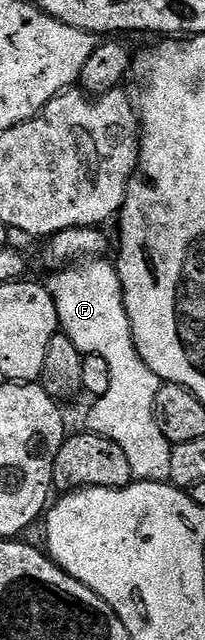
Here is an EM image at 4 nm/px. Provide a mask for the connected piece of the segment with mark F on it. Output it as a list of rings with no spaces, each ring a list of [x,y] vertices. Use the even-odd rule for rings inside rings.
[[[96,258],[90,262],[75,262],[70,266],[60,267],[56,271],[59,273],[51,281],[46,281],[45,287],[55,303],[61,332],[72,340],[73,346],[83,356],[100,356],[105,358],[105,363],[109,366],[109,390],[105,390],[105,394],[92,403],[95,405],[87,416],[86,431],[109,438],[109,442],[117,442],[136,481],[161,484],[170,481],[171,478],[169,458],[173,447],[165,438],[165,434],[161,434],[155,417],[155,399],[161,381],[153,370],[149,370],[149,366],[135,350],[131,339],[131,323],[127,320],[127,311],[123,309],[117,272],[112,265],[110,268],[107,262],[106,259]]]

